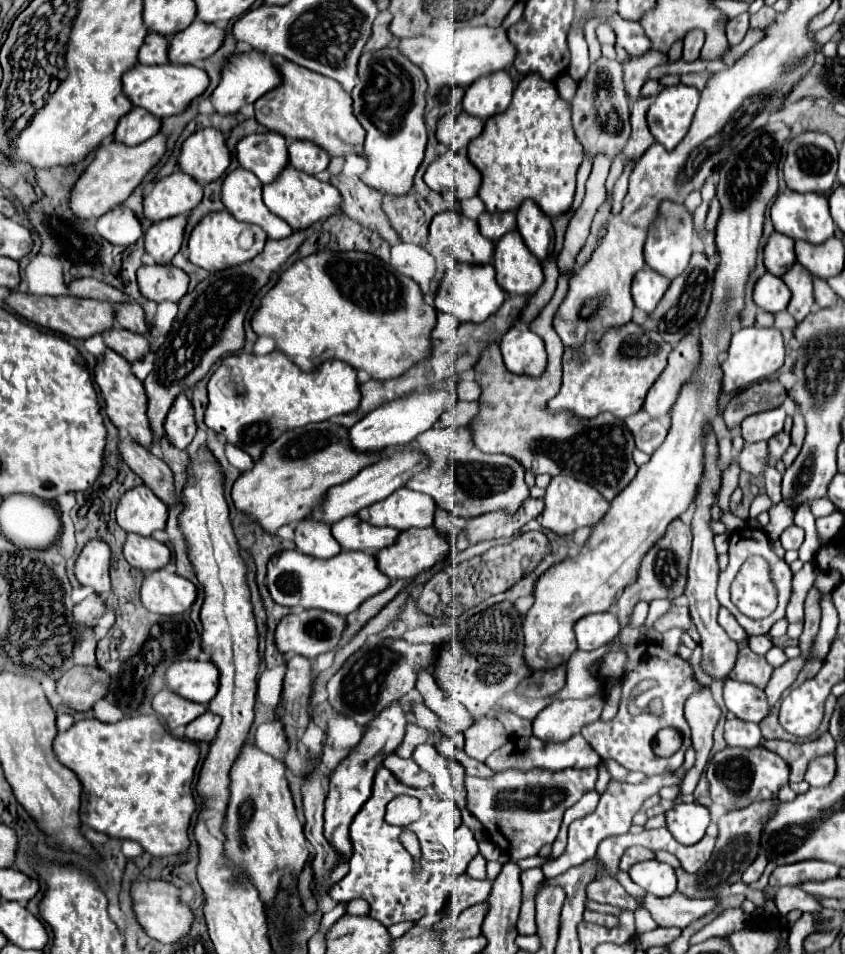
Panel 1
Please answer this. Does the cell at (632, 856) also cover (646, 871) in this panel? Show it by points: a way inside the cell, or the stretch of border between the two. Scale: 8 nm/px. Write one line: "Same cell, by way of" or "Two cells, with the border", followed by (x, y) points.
Two cells, with the border (627, 872), (632, 866), (638, 864), (638, 862), (645, 862), (648, 860), (655, 859)

